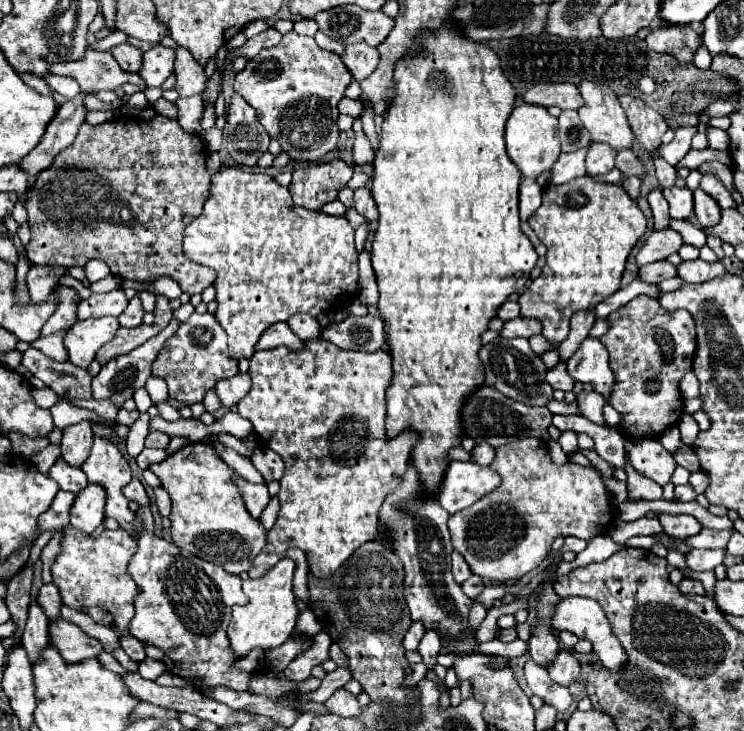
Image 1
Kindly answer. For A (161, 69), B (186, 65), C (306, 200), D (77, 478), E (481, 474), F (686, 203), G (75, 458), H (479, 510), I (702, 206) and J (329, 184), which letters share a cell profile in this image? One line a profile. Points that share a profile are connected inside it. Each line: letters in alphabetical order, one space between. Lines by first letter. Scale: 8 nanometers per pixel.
A
B
C J
D
E
F
G
H
I

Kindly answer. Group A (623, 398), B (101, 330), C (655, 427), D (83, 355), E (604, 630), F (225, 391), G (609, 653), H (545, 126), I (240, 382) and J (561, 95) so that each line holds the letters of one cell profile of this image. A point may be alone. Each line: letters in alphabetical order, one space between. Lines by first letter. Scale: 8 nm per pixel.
A C
B D
E G
F I
H
J

